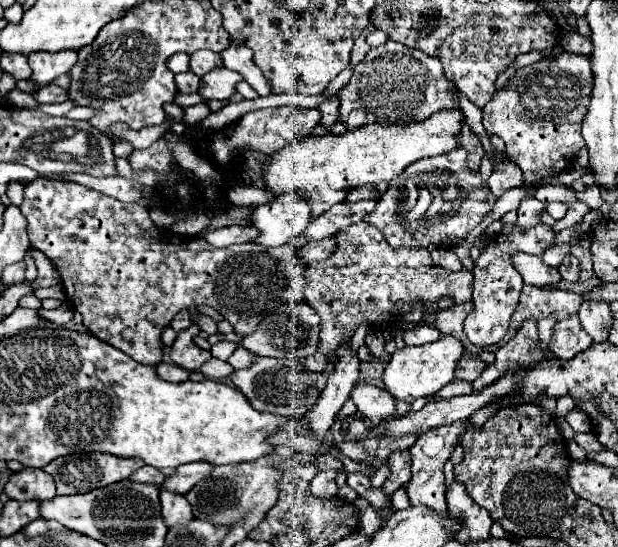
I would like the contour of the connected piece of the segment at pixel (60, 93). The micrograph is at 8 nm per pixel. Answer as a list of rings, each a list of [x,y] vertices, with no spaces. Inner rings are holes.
[[[51,82],[47,86],[41,86],[33,96],[41,104],[55,104],[55,102],[65,102],[69,98],[69,92],[65,88],[61,88],[61,86],[57,86],[57,84]]]

